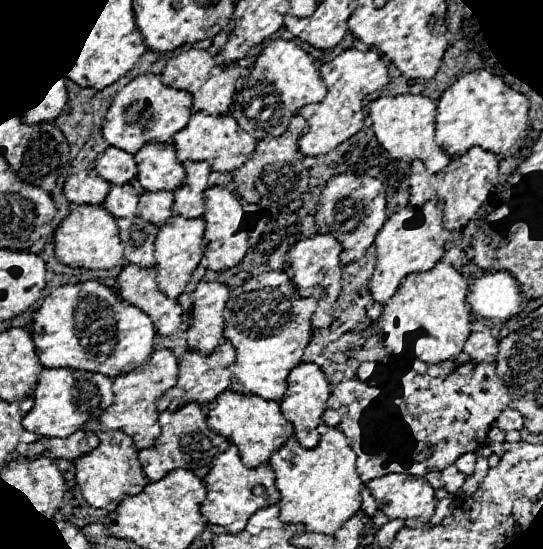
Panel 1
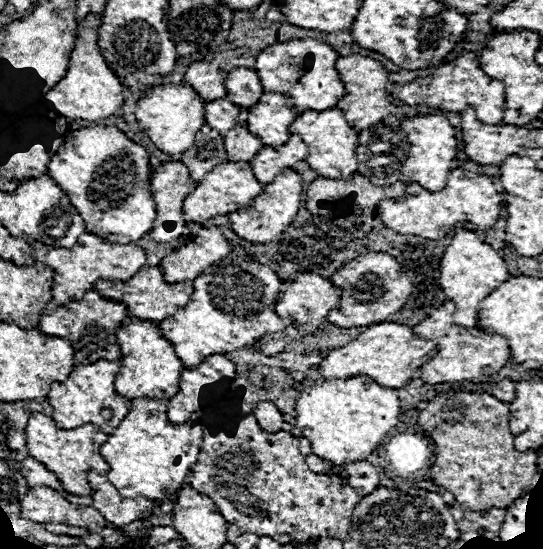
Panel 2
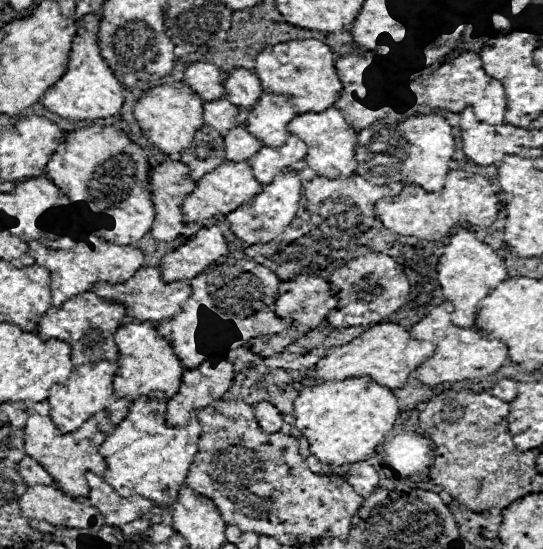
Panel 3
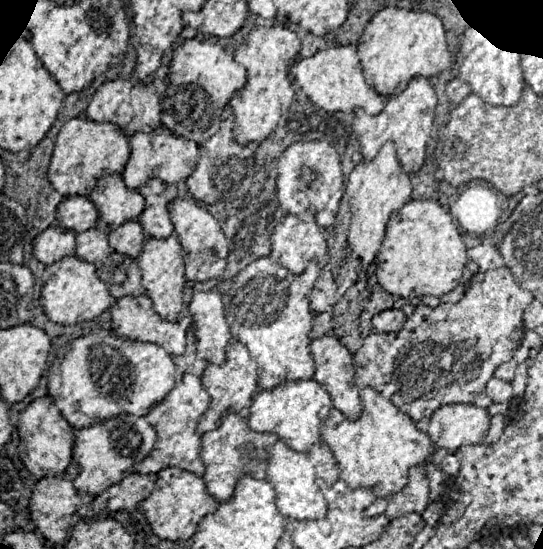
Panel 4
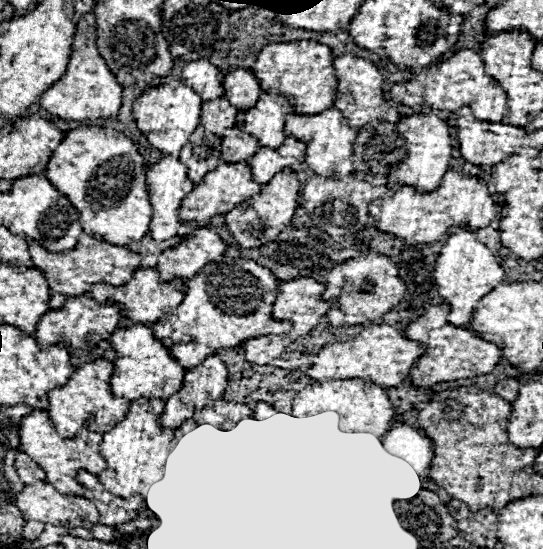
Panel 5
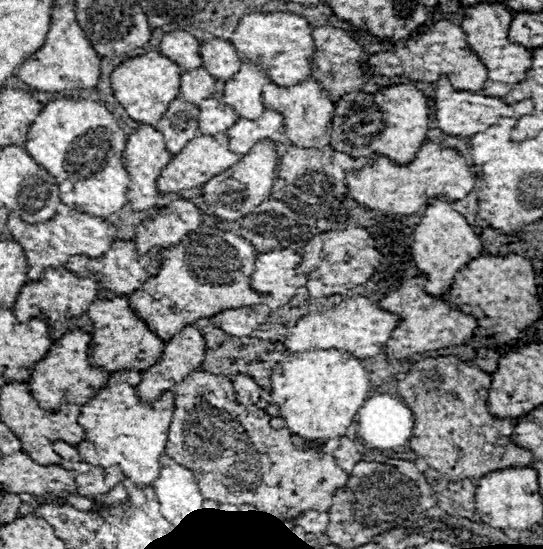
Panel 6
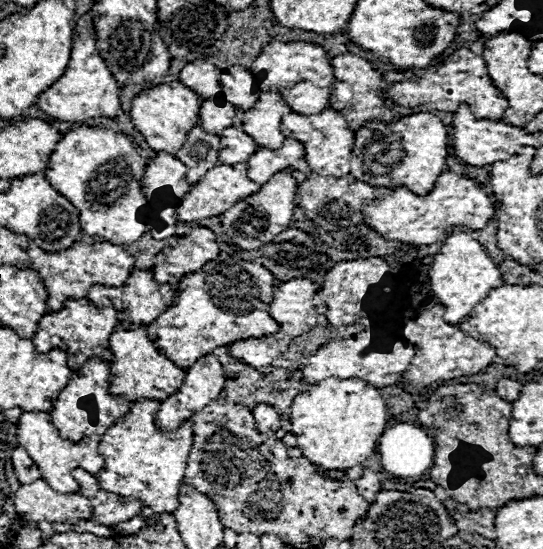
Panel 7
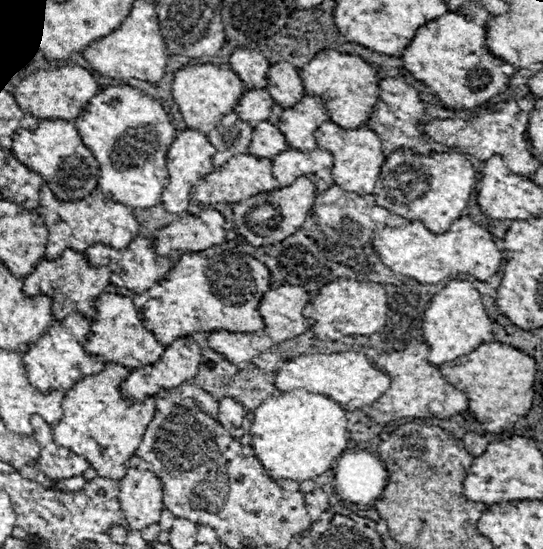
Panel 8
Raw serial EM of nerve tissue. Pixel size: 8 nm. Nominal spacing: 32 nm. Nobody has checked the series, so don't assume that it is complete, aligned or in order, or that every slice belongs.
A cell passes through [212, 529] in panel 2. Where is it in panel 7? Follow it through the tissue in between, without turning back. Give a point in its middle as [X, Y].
[201, 529]

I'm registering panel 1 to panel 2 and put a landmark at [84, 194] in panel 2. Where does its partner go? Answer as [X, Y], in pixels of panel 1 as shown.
[84, 356]

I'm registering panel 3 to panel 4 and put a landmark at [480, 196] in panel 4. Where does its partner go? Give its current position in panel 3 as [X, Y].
[418, 451]

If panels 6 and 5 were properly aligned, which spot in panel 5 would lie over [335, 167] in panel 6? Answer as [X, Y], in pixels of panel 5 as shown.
[356, 196]

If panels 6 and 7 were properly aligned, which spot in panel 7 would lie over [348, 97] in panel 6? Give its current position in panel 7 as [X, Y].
[369, 126]

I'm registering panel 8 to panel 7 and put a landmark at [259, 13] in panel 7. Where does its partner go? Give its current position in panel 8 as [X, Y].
[323, 18]

